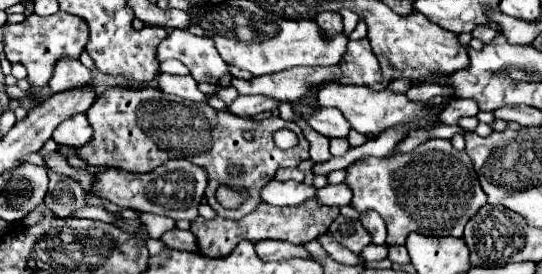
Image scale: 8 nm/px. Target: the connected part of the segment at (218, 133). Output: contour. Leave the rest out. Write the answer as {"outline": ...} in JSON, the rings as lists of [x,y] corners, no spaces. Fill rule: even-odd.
{"outline":[[[111,87],[91,105],[87,119],[95,131],[95,139],[87,147],[79,147],[77,153],[89,165],[107,165],[129,173],[149,173],[169,159],[183,157],[193,165],[205,169],[209,181],[205,197],[217,215],[225,219],[241,219],[251,213],[261,201],[261,187],[275,177],[275,171],[279,167],[297,167],[301,161],[309,159],[309,141],[303,137],[301,127],[293,121],[283,121],[281,117],[267,117],[263,121],[239,119],[229,111],[215,111],[207,103],[187,101],[177,95],[161,93],[153,87]],[[283,127],[295,131],[299,137],[299,143],[287,151],[275,147],[273,143],[273,133]],[[247,131],[251,131],[251,139],[245,137]],[[229,165],[241,165],[243,175],[229,177]],[[227,183],[231,183],[229,187],[235,191],[249,193],[247,201],[243,201],[237,209],[225,209],[215,199],[215,189]]]}

